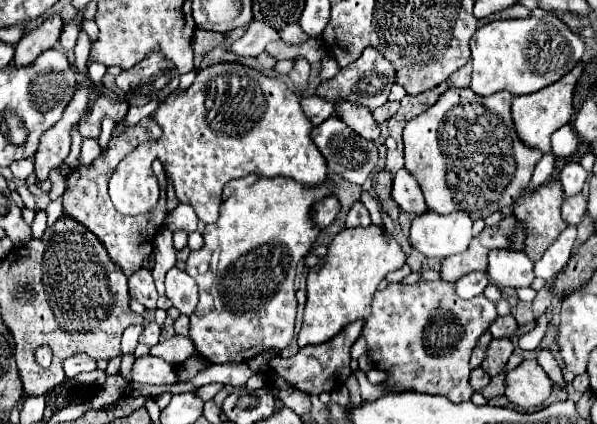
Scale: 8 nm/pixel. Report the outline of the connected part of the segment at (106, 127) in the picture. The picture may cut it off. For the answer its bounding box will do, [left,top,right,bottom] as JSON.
[98,117,115,152]

